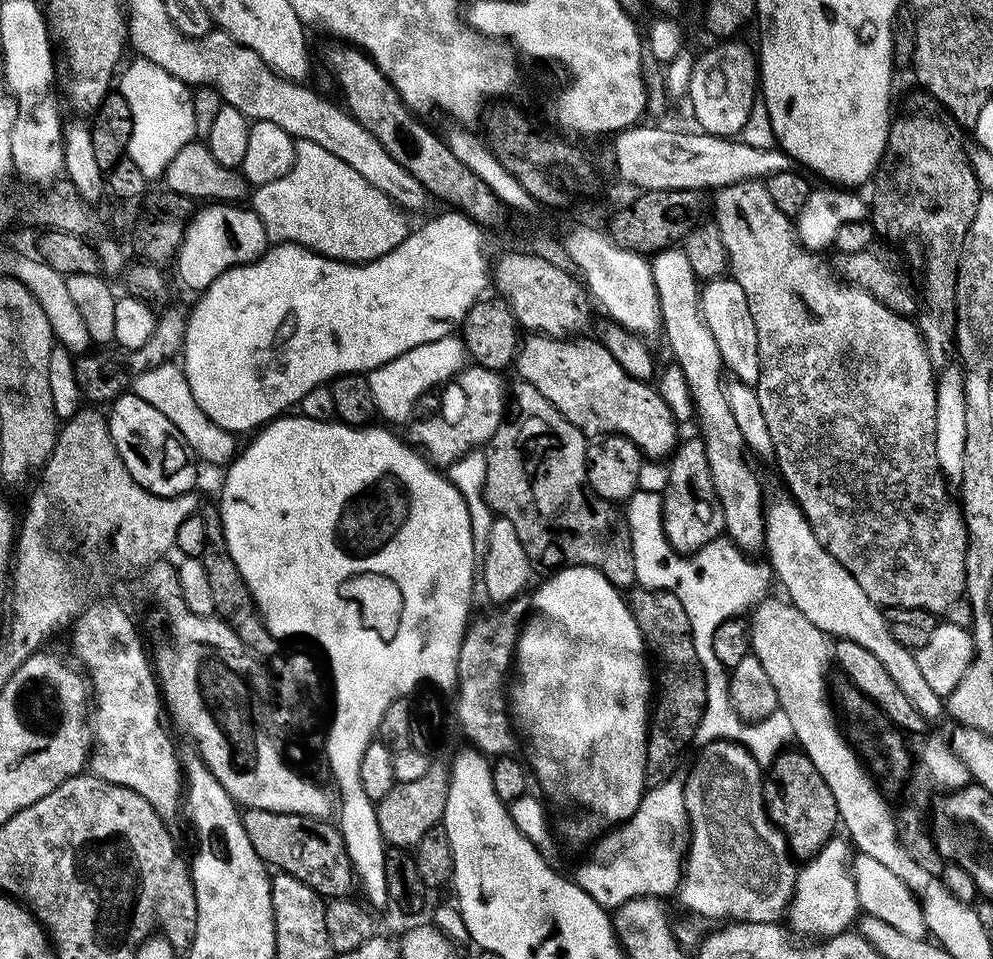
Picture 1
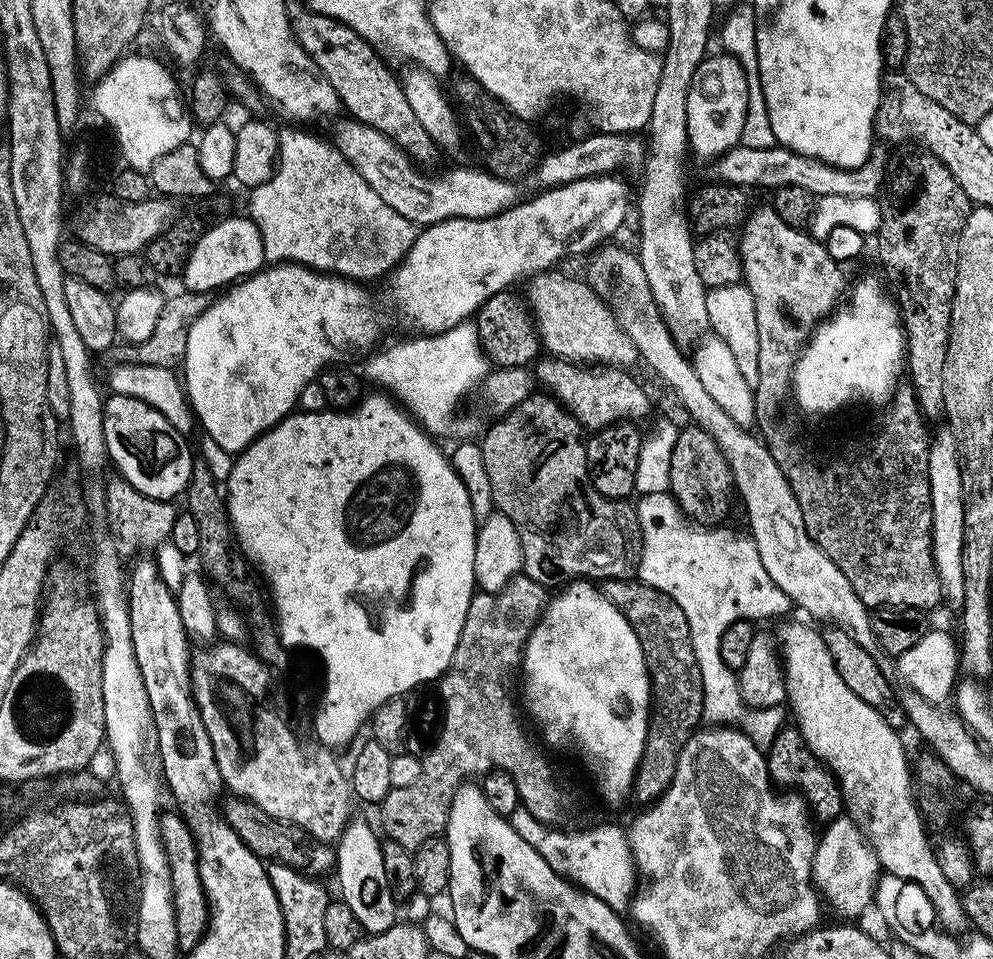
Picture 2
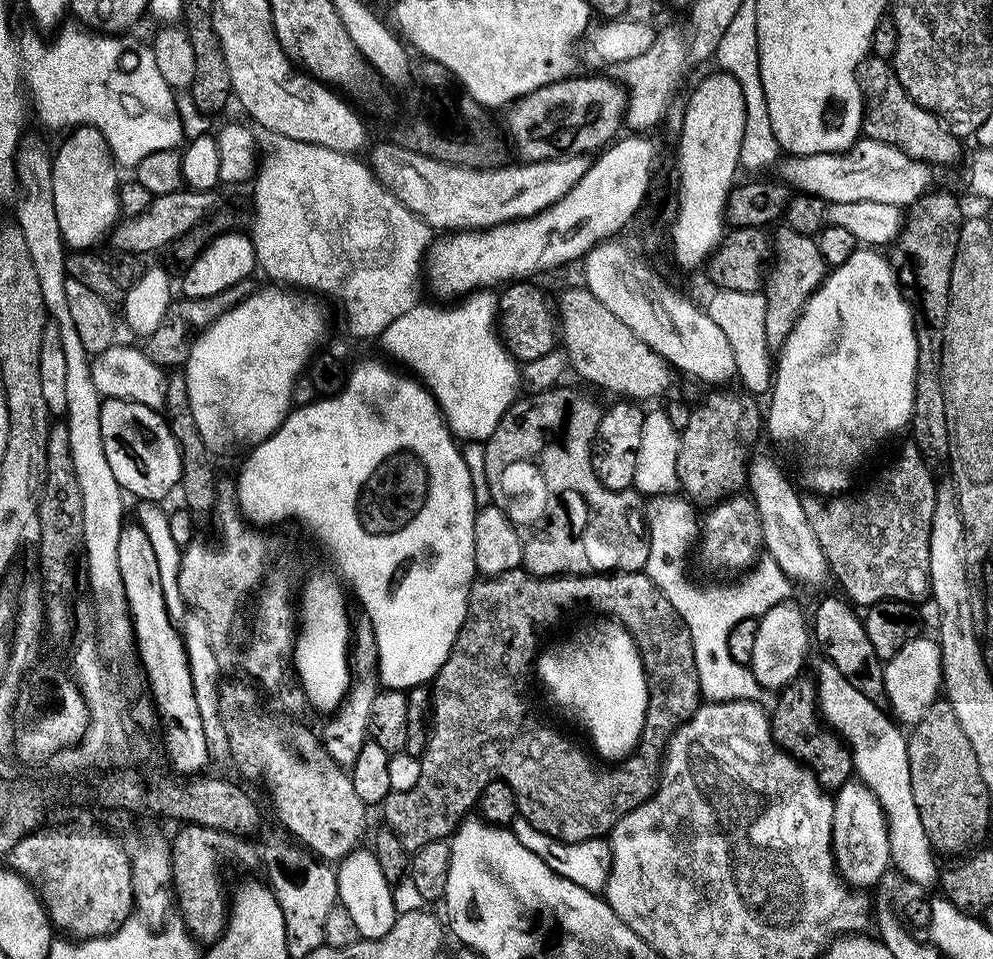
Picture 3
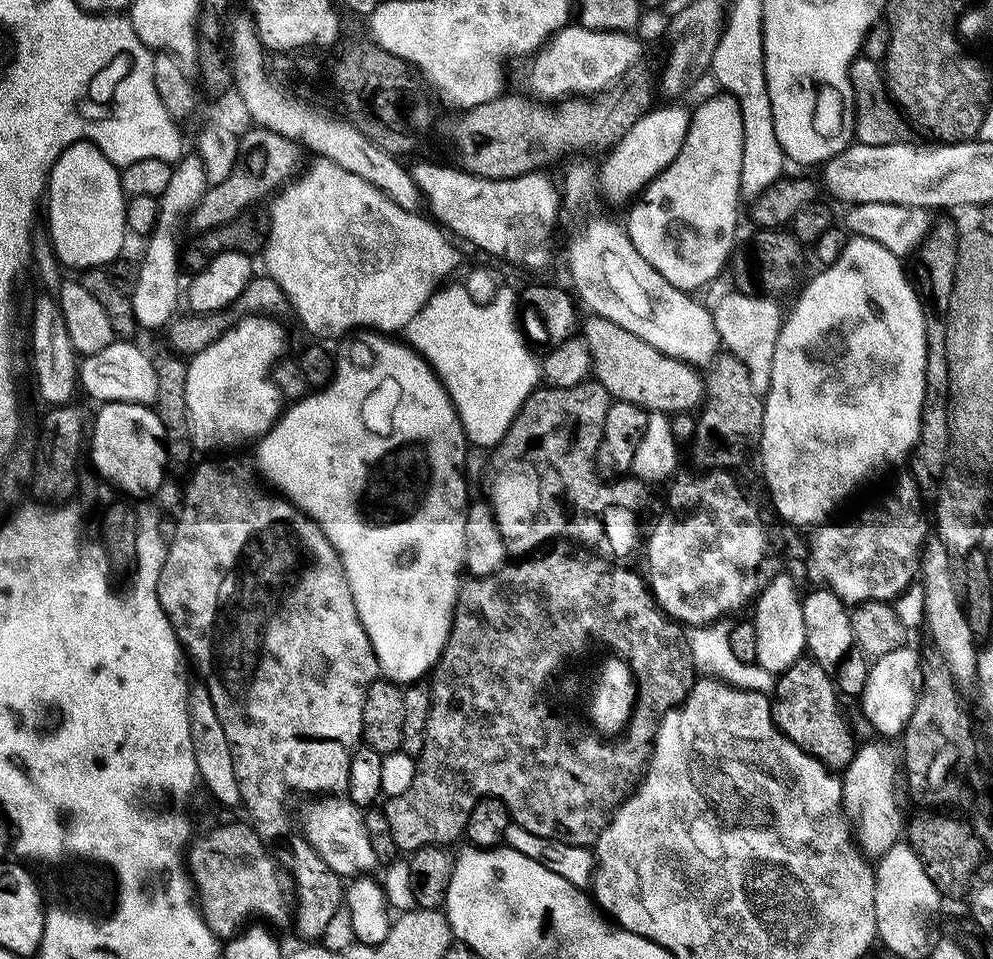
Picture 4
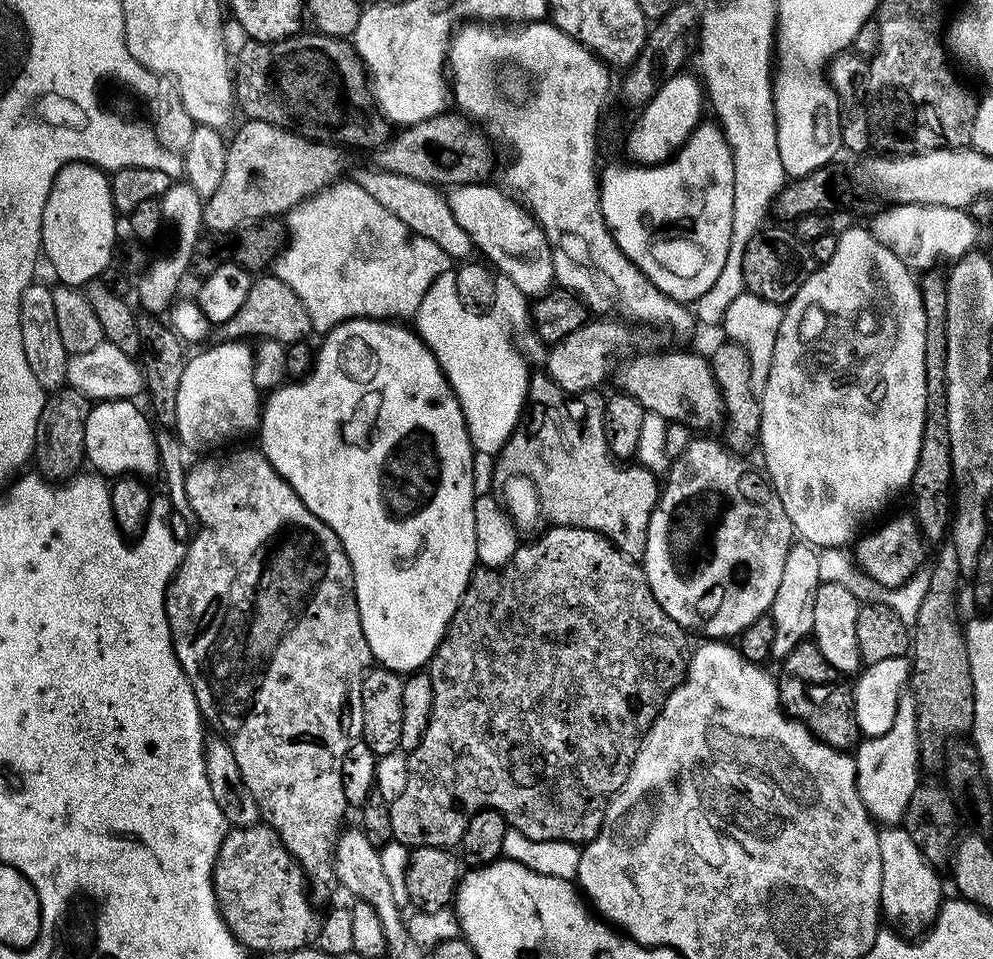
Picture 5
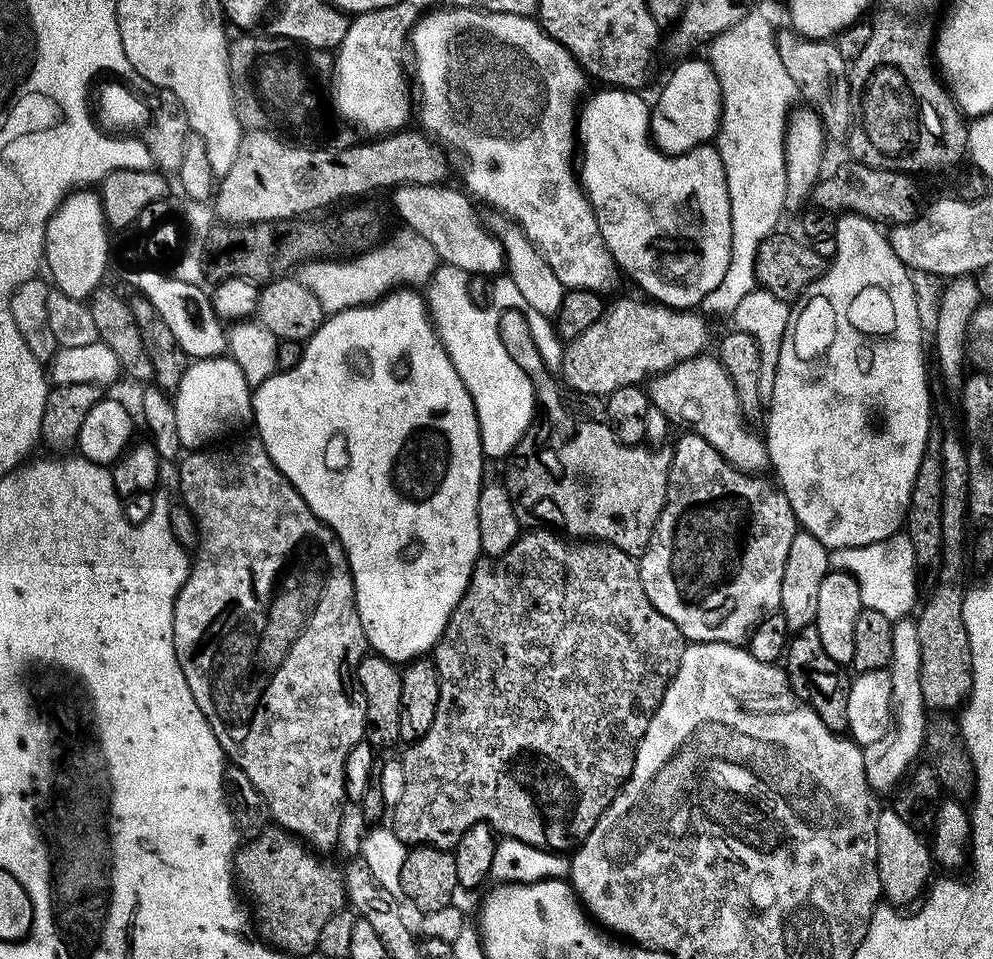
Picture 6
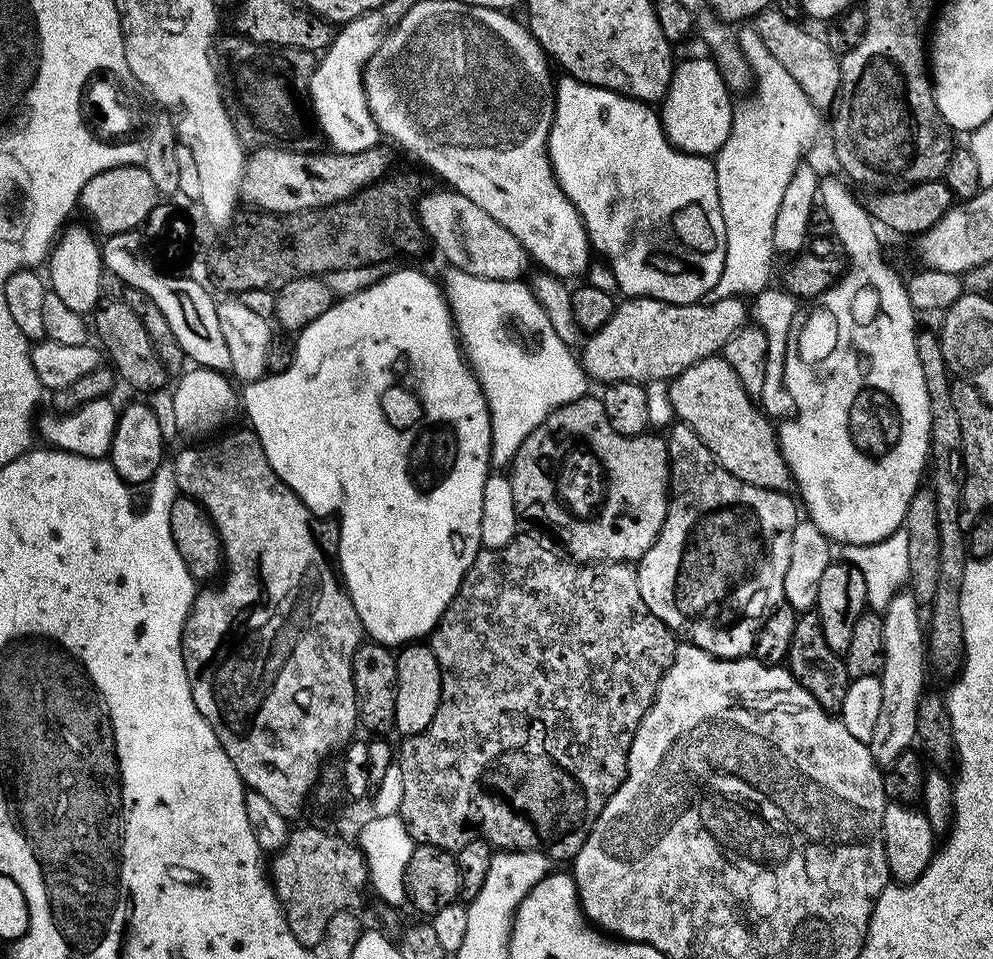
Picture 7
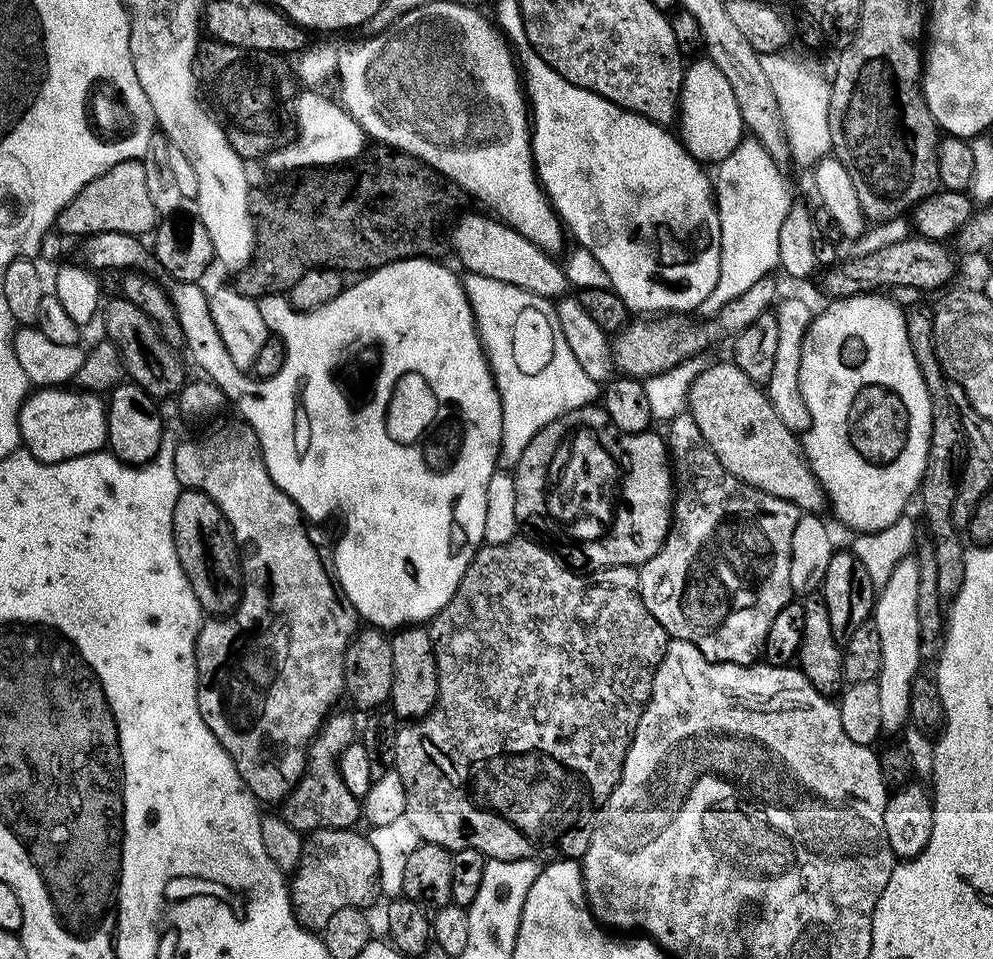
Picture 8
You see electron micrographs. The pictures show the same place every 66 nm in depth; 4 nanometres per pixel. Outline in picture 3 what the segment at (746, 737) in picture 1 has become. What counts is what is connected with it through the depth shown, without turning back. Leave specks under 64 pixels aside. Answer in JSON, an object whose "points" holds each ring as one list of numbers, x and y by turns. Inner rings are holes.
{"points":[[672,493,670,495,654,495,649,497,644,504,645,524,648,527,648,545,650,553,647,555,647,566,645,575,650,577,651,581,658,586,665,598,676,610,679,611,683,621,686,622,690,630,691,642,694,645,695,666,698,669,698,678,701,697,709,703,718,701,736,701,745,699,755,699,757,703,763,704,766,708,771,708,777,704,777,693,771,689,764,688,756,678,754,678,751,669,745,664,735,662,730,657,729,636,730,631,740,621,759,619,767,610,772,609,778,604,785,603,789,599,791,580,781,570,772,557,759,557,750,571,747,571,738,583,724,584,722,586,698,586,686,578,683,561,686,553,689,552,699,539,698,518,694,516,691,510,691,503,681,495]]}

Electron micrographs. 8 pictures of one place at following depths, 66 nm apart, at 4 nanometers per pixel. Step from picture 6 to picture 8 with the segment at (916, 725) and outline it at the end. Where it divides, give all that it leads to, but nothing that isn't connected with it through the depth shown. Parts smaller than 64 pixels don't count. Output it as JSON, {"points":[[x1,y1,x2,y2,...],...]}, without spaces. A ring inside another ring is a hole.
{"points":[[908,554,891,565,884,584,878,588,874,623,878,639,882,642,882,666,878,677,878,699,882,710,880,727,885,733,899,733,909,723,911,682,922,665,918,634,918,562,915,555]]}

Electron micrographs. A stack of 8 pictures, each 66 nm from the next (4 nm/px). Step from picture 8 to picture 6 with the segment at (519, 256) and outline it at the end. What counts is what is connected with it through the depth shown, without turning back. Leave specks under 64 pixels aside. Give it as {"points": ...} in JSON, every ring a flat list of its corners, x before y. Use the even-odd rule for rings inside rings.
{"points":[[402,184,391,193,392,204,402,218,402,224,430,242,443,263,458,266,458,270,473,277,495,277,506,268,504,247,486,224,480,221,469,195,461,189,458,190,450,187,450,184]]}

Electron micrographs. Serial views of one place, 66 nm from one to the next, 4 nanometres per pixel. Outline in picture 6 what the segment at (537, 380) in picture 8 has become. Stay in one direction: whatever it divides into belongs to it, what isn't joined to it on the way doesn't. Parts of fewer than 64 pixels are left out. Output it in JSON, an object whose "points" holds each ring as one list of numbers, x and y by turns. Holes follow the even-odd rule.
{"points":[[441,263,426,284,428,314,432,321,432,327,436,329,436,337,442,342,450,362,454,362,454,370,458,370,458,378,462,378,466,390,470,390,485,457,489,461,500,459,503,461,511,456,520,439,526,434,528,427,532,425,534,413,538,408,532,378,528,375,525,365,523,363,520,365,515,359,516,354,510,346,507,336,503,334,506,330,508,316,516,316,520,320,527,344,536,352,534,354,537,359,543,361,549,368,561,365,563,345,549,317,539,314,538,310,527,305,526,298,522,298,518,286,514,286,512,280,493,279,491,281,491,284,493,283,492,294,488,304,484,306,478,306,472,301,472,296,468,293,468,280,470,281,469,273,458,270,458,266]]}

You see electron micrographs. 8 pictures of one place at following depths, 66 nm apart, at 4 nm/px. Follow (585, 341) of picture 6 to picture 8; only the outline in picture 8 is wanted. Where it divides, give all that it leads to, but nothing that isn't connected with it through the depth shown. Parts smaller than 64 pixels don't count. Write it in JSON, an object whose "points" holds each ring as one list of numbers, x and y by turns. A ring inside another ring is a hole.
{"points":[[769,274,754,282,745,293,724,304,713,315,713,318,709,319,712,321,702,325,699,330,689,315,679,313,671,313,669,316,653,319,656,320,654,322,631,321,613,337,611,343,613,365,623,375,645,380,672,369,684,359,695,357,700,353,698,351,701,348,720,338,735,337,746,326,750,326,760,316,765,315,775,303,778,292,776,278,775,275]]}

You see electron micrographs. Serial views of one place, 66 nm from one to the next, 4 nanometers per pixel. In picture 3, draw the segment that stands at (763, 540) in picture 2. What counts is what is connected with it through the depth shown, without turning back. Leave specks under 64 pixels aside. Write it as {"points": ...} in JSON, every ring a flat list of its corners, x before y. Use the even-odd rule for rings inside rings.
{"points":[[764,456,757,460,755,457,748,466,746,488,758,510,764,539,763,551,778,562,788,579,797,585,824,584,830,580,830,569,822,554,822,546,818,546,818,538,814,538,814,530,810,530,801,493,792,489,783,470]]}

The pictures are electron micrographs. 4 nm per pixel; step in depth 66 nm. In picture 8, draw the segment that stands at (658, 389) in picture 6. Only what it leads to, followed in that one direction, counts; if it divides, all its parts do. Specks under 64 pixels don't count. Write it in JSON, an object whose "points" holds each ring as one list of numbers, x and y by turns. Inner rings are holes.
{"points":[[734,362,727,363,709,363,694,378,688,391,686,408,692,413,694,422,698,422,702,438,734,478,790,502,801,513,823,513,826,497,804,458,797,433,791,432,782,423,782,418,774,414,774,406,765,389,742,374]]}

